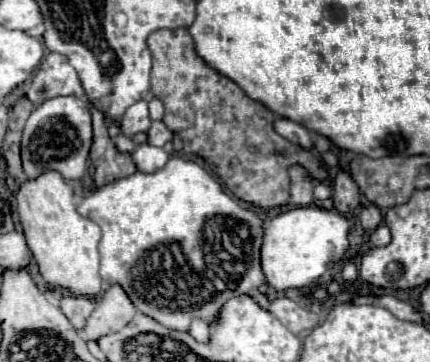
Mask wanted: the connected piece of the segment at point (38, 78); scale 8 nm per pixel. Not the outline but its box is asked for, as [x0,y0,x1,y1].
[28,52,86,106]

